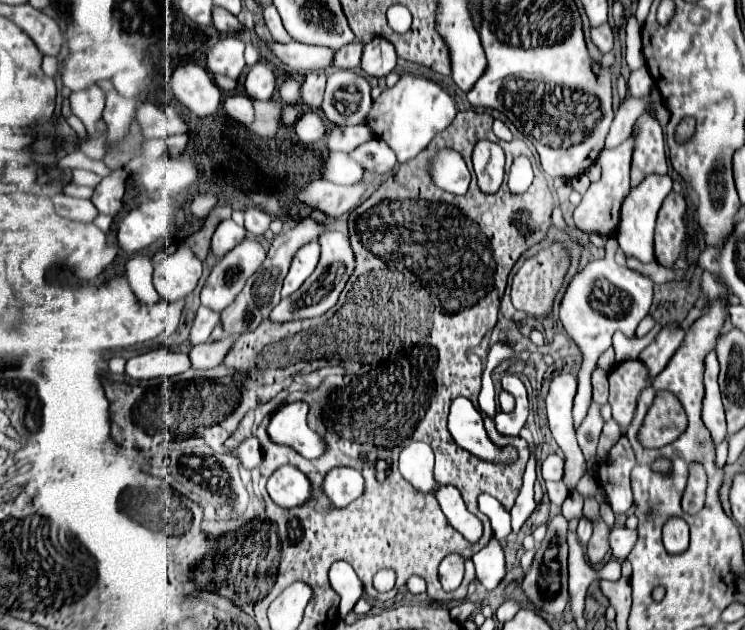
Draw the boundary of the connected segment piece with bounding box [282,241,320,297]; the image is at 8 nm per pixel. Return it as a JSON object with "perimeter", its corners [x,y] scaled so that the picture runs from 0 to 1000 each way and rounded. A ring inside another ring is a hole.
{"perimeter":[[[424,383],[411,386],[405,395],[400,395],[400,402],[395,405],[392,417],[389,417],[389,430],[381,443],[379,452],[379,471],[392,468],[397,459],[403,459],[403,452],[416,440],[416,433],[424,427],[427,421],[427,408],[430,408],[430,389]]]}

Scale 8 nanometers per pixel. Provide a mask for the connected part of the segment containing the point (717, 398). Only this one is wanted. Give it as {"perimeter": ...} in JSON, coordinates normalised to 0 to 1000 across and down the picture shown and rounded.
{"perimeter":[[[953,557],[945,567],[945,633],[942,633],[942,668],[948,681],[953,684],[953,694],[958,694],[958,703],[966,706],[974,697],[974,662],[969,646],[969,627],[964,617],[964,592],[966,576],[961,570],[961,560]]]}

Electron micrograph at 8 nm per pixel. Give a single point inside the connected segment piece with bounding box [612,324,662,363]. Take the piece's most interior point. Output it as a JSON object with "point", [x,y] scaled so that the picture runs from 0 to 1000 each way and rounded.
{"point":[839,554]}

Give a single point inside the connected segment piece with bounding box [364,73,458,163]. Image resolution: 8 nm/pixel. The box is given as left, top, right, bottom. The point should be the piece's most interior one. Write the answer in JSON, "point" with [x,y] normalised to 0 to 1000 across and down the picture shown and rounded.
{"point":[545,184]}

